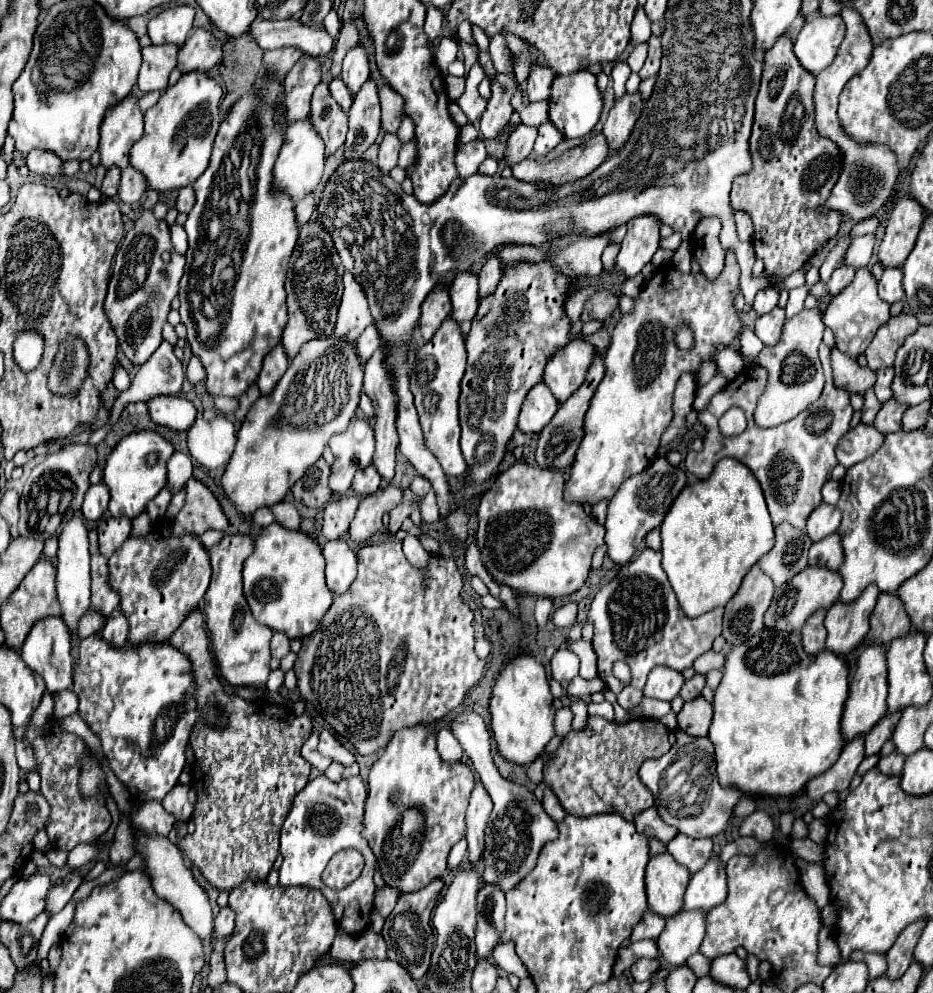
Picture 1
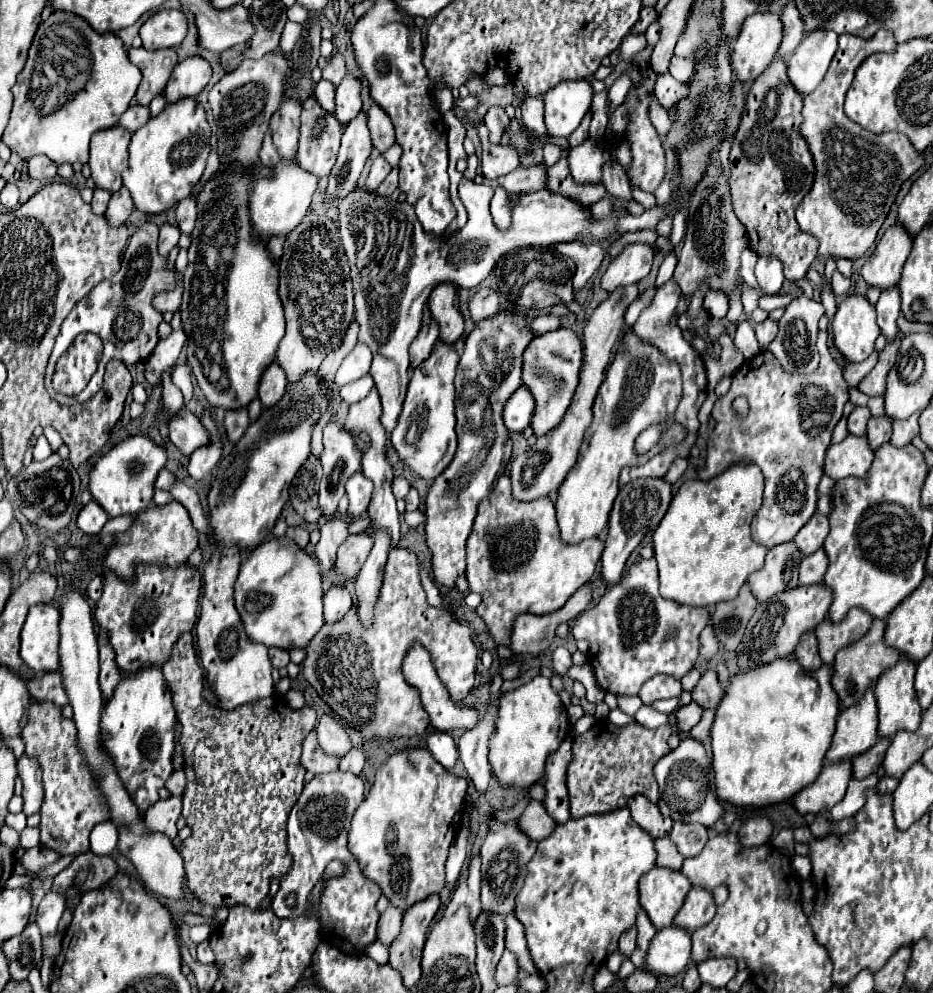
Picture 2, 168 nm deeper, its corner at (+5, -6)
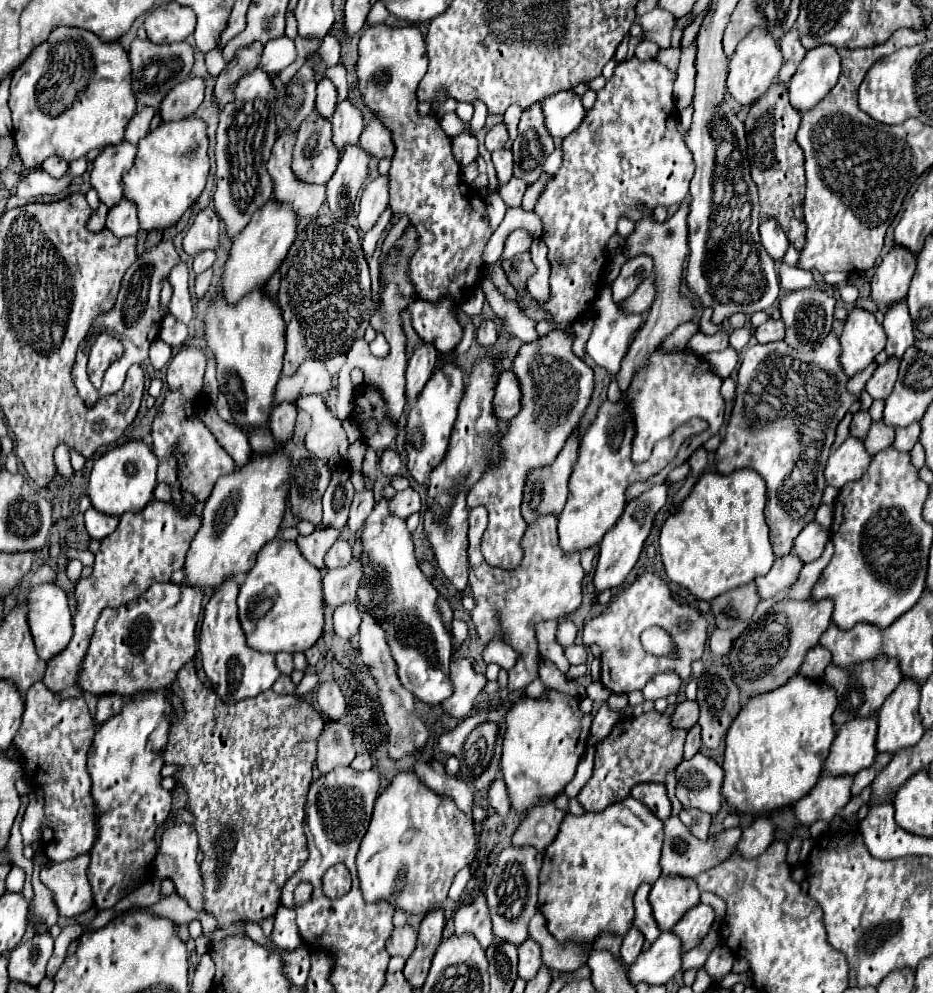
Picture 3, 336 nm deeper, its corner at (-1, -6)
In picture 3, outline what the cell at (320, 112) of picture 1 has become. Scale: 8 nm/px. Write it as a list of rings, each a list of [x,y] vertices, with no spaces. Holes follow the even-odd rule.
[[[311,111],[297,131],[293,171],[299,179],[311,183],[327,183],[341,159],[337,147],[333,147],[331,121]]]

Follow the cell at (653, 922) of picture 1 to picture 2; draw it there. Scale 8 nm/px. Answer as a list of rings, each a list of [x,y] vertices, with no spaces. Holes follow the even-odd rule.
[[[637,927],[627,929],[621,935],[621,939],[619,939],[619,953],[625,955],[625,957],[629,957],[633,953],[633,949],[635,949],[635,939],[637,939]]]

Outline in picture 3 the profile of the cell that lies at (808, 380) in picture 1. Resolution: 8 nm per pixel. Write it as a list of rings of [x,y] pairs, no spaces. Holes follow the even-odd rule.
[[[799,289],[799,291],[787,293],[779,303],[781,319],[787,329],[783,341],[797,351],[811,351],[813,347],[817,347],[833,327],[833,307],[835,307],[835,297],[825,291]]]

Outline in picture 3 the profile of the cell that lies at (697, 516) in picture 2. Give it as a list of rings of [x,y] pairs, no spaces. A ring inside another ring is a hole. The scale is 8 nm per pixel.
[[[737,469],[729,475],[701,475],[691,493],[661,527],[659,551],[667,577],[697,599],[713,601],[717,595],[765,575],[775,555],[771,551],[763,507],[765,481],[757,471]]]

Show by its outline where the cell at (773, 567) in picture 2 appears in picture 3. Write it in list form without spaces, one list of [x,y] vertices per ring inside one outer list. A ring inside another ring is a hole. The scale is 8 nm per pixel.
[[[795,553],[777,557],[771,571],[767,575],[761,575],[755,579],[761,599],[773,599],[777,593],[791,589],[791,585],[797,581],[801,567],[803,567],[803,563]]]

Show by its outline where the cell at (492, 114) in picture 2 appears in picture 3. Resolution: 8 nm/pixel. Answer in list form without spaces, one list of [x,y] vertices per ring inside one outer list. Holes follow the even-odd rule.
[[[497,123],[497,125],[493,125],[487,131],[487,135],[485,135],[485,147],[487,147],[487,151],[497,151],[497,149],[501,149],[505,145],[507,139],[509,139],[507,125],[505,123]]]

